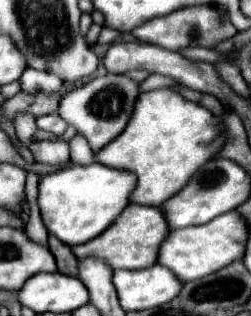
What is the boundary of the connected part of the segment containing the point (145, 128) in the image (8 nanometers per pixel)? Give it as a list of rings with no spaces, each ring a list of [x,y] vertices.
[[[170,88],[142,92],[136,98],[132,116],[122,134],[96,152],[96,162],[136,174],[136,188],[130,194],[130,204],[160,206],[210,158],[218,154],[224,144],[222,120],[194,102],[184,100]]]

